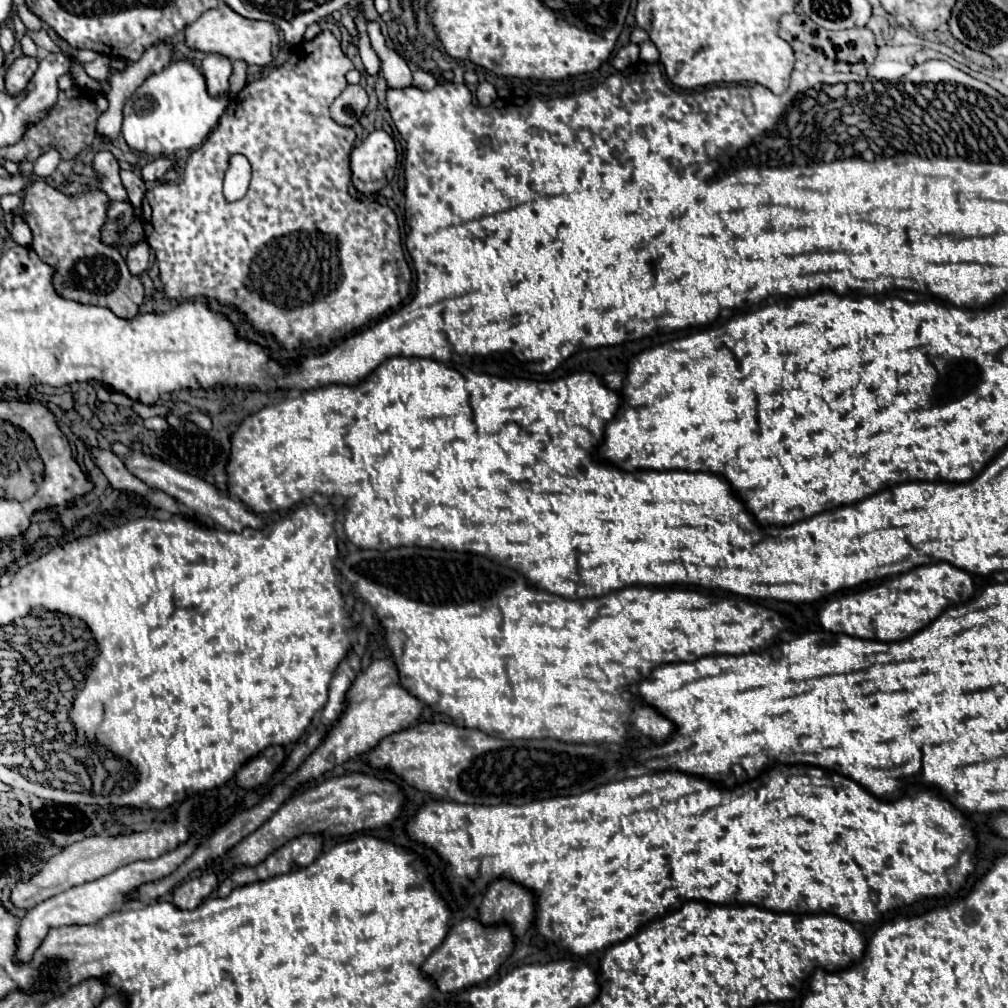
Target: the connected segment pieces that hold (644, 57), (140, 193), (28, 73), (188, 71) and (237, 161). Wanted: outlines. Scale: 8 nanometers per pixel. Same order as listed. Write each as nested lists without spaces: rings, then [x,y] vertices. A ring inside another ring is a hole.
[[[648,40],[640,45],[639,58],[645,63],[658,62],[659,52],[652,41]]]
[[[126,169],[120,173],[120,177],[122,177],[122,185],[124,185],[126,191],[128,191],[130,203],[132,203],[134,207],[140,207],[140,205],[142,205],[142,199],[144,199],[144,191],[146,191],[144,181],[142,181],[134,171],[126,171]]]
[[[20,55],[20,57],[6,69],[6,77],[4,77],[4,81],[6,81],[6,91],[8,91],[10,95],[20,93],[20,91],[28,85],[28,81],[30,81],[30,77],[34,75],[36,69],[38,69],[38,59],[36,59],[36,57]]]
[[[172,61],[160,73],[150,75],[126,101],[122,137],[134,151],[152,157],[172,157],[180,149],[200,147],[216,127],[226,105],[228,99],[216,99],[208,93],[204,75],[194,63]]]
[[[232,155],[224,177],[224,197],[228,201],[238,201],[246,195],[250,181],[250,161],[244,155]]]

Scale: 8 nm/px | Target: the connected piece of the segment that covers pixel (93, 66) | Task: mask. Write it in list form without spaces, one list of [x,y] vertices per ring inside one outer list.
[[[98,55],[100,57],[96,57],[94,61],[88,62],[86,66],[86,73],[92,77],[92,79],[98,79],[98,81],[104,81],[106,77],[108,77],[108,69],[110,69],[110,65],[108,65],[108,57],[104,57],[104,55]]]

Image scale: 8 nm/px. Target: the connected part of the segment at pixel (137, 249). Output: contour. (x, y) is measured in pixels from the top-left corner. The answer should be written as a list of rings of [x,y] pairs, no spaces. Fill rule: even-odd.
[[[144,237],[138,243],[130,245],[128,255],[126,255],[126,263],[128,263],[128,269],[132,271],[132,275],[140,275],[140,273],[144,273],[148,269],[150,247],[148,247]]]

